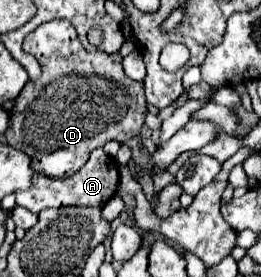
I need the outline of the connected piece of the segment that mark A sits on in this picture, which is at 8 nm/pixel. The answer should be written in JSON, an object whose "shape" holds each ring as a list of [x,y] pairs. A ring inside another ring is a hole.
{"shape":[[[94,149],[88,157],[88,161],[70,177],[66,179],[56,179],[48,175],[36,175],[32,181],[34,185],[28,191],[18,191],[16,193],[16,203],[30,209],[32,213],[40,213],[46,207],[104,207],[116,193],[120,181],[118,173],[118,163],[116,159],[108,157],[102,149]]]}

